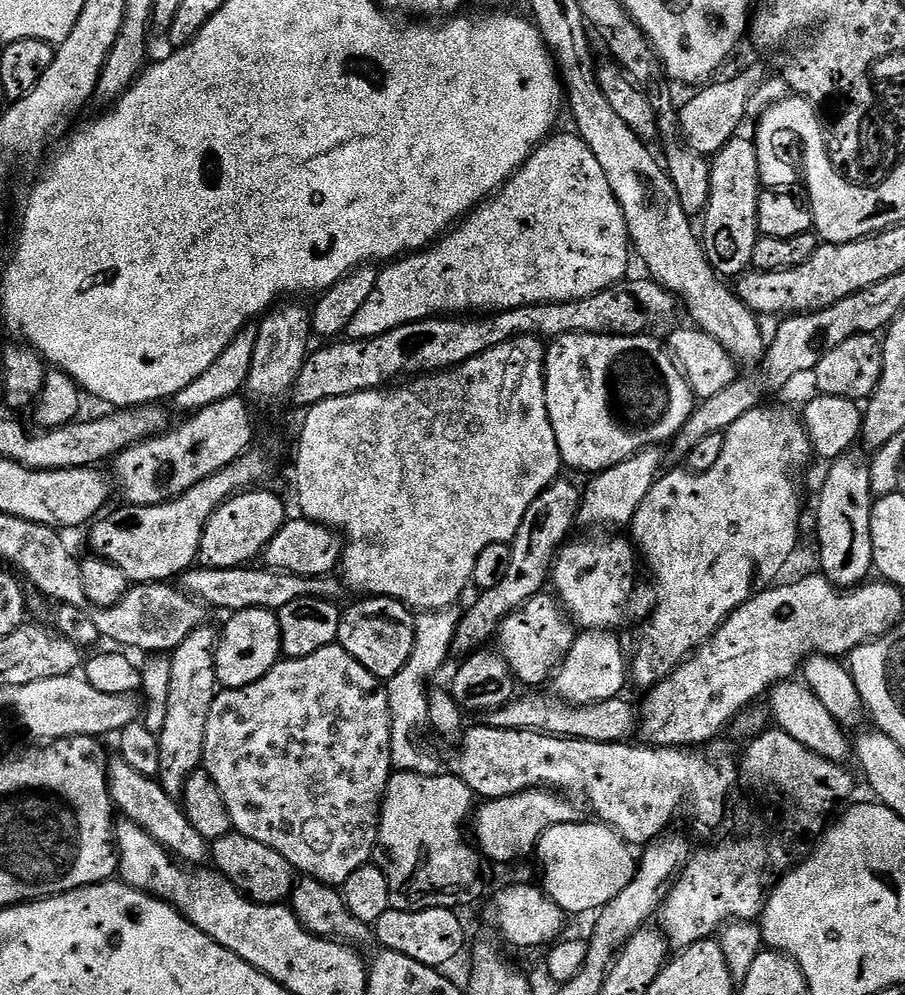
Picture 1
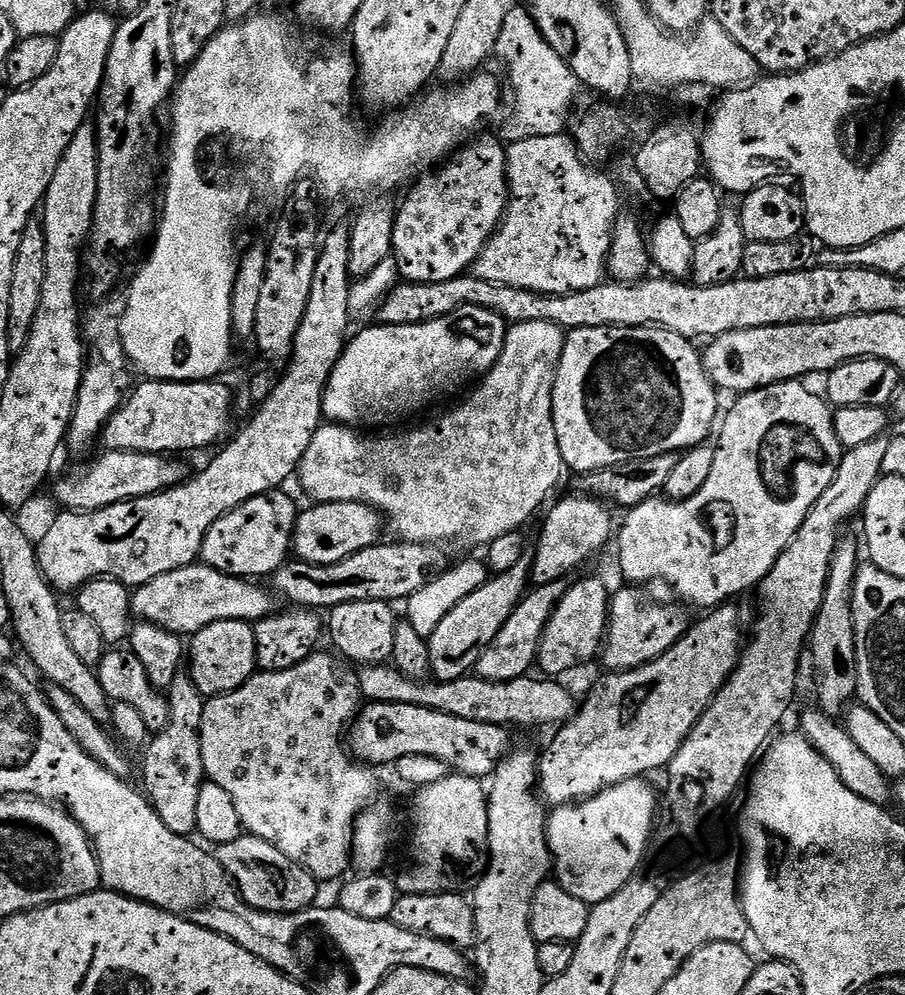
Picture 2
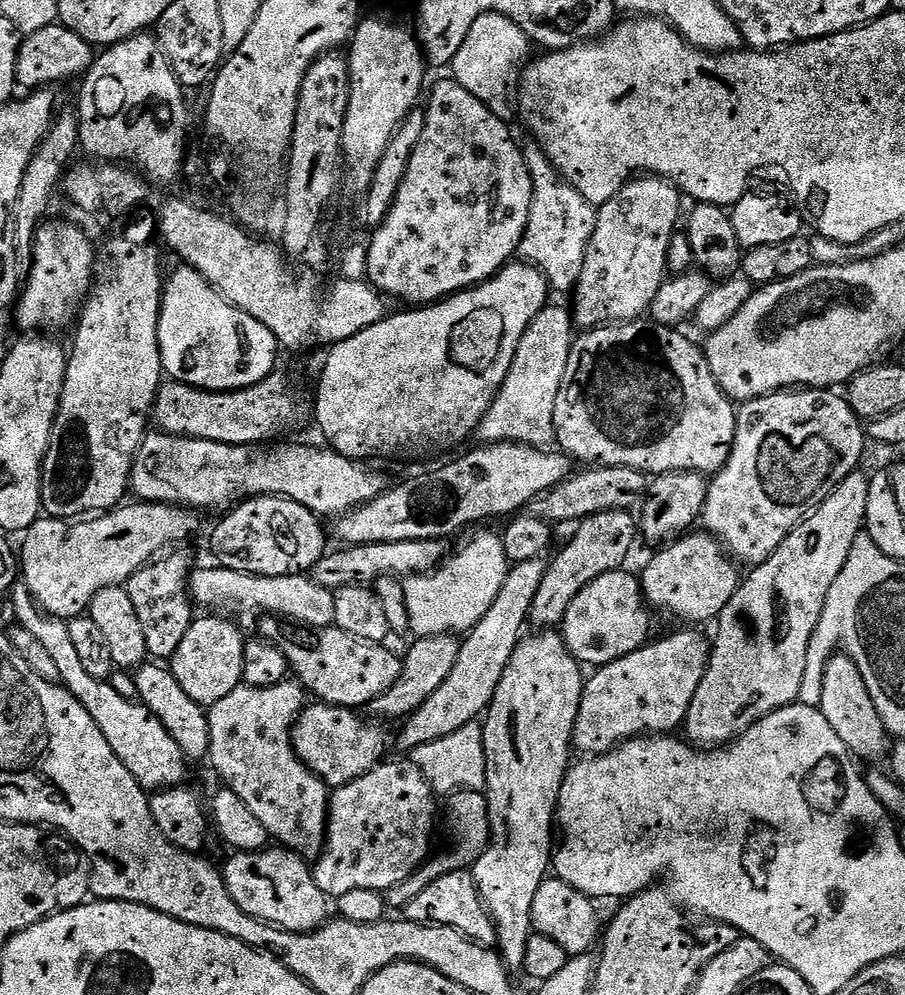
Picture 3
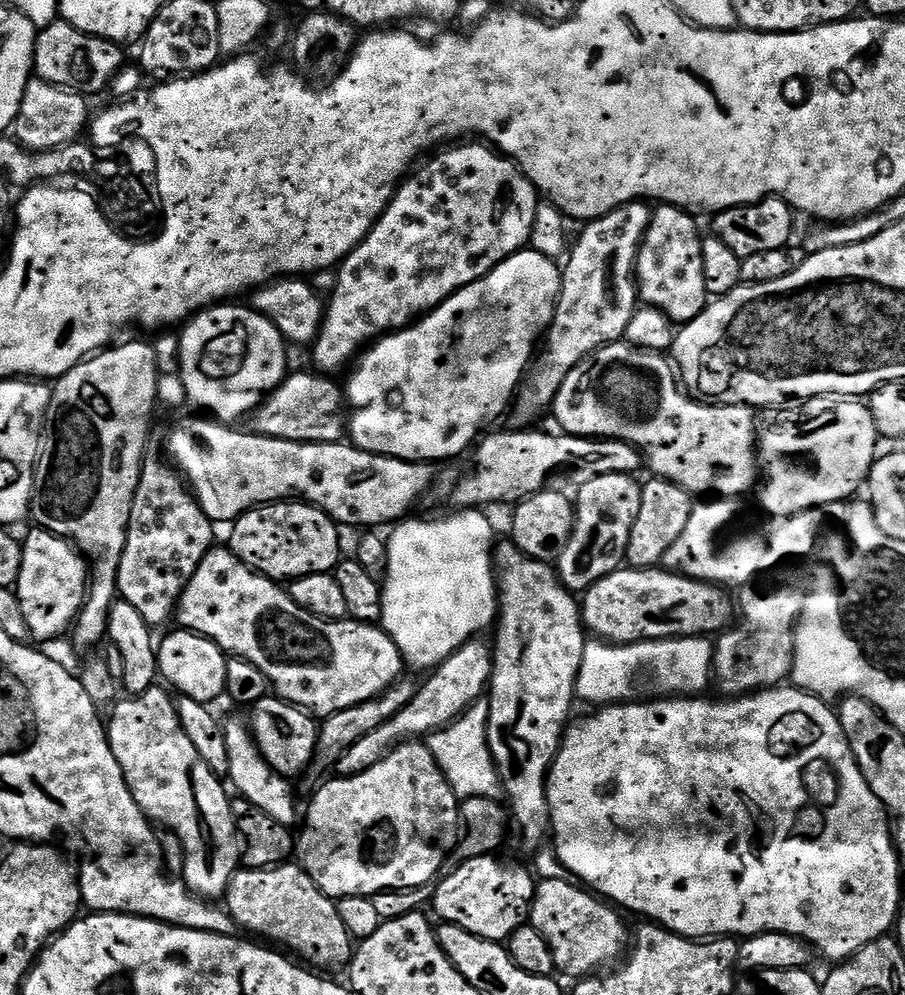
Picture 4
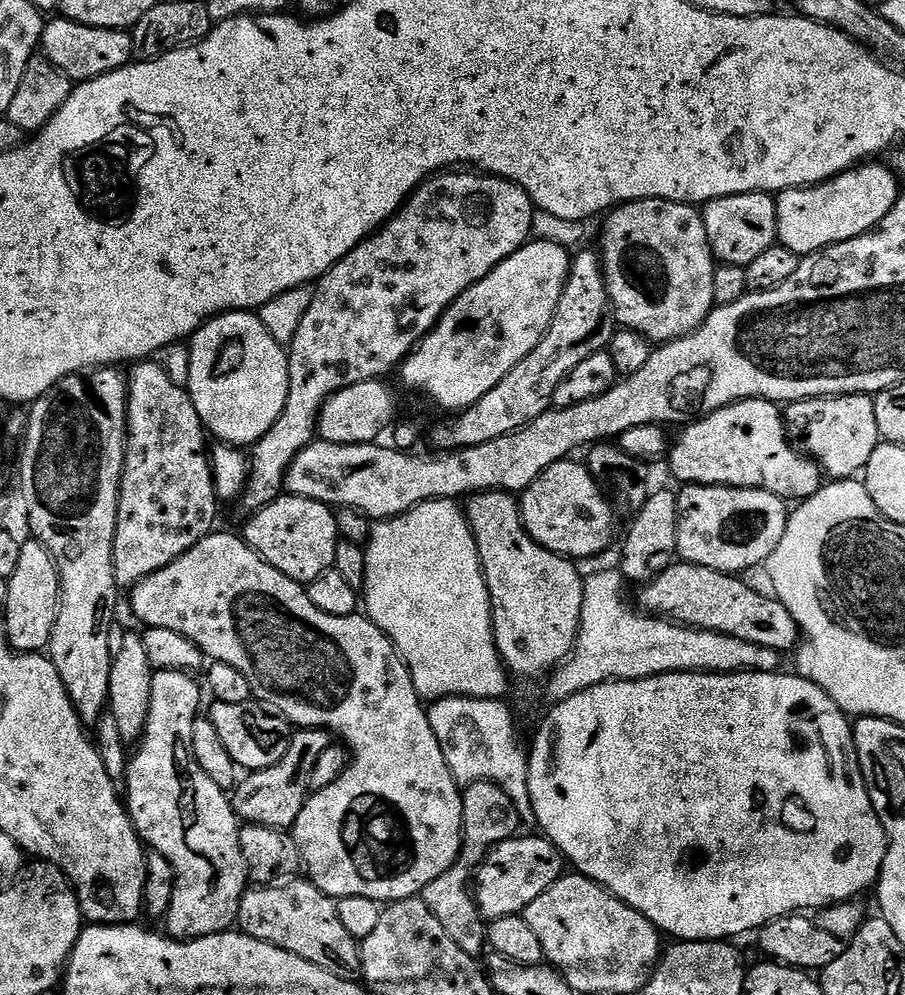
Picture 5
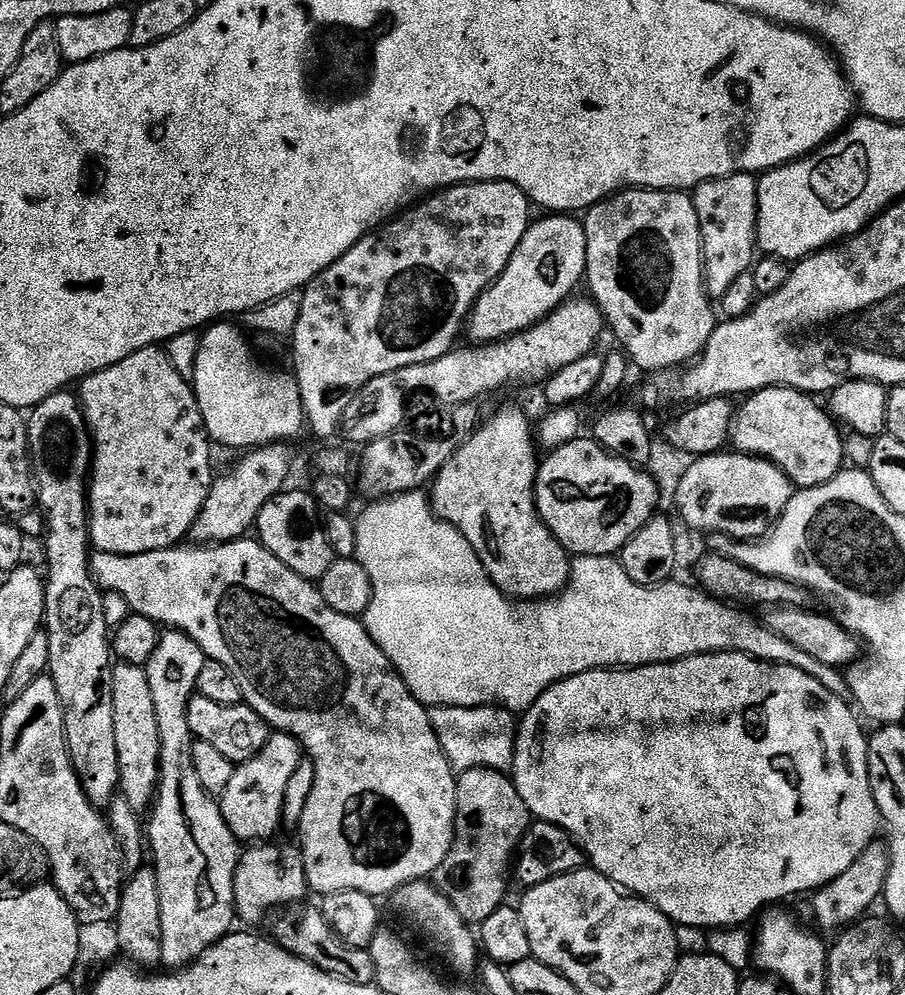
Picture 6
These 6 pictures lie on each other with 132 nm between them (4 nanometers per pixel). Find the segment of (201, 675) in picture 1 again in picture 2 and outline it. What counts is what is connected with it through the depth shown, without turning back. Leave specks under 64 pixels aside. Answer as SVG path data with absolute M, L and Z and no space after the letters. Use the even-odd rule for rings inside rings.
M184 670L178 673L166 689L166 695L171 705L170 722L166 730L155 733L147 745L142 788L158 818L166 822L166 827L174 830L174 834L192 838L197 835L198 796L202 794L202 786L206 783L200 737L206 697Z

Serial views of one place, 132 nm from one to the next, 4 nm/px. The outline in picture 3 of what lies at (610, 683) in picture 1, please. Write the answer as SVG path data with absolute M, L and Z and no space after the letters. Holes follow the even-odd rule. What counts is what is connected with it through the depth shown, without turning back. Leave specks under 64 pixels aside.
M699 531L685 534L680 539L661 547L657 551L660 553L649 558L644 573L639 573L638 576L645 600L657 613L658 611L669 612L680 620L689 620L692 623L689 625L692 626L704 626L700 624L706 623L707 620L715 621L722 614L722 610L726 610L730 598L734 598L734 594L740 589L742 579L742 572L739 572L741 569L734 563L733 557L726 554L724 545L707 531Z

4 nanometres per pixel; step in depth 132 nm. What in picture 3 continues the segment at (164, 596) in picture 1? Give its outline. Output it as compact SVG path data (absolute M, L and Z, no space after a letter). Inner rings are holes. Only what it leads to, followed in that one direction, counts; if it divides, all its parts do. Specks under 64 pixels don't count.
M211 566L197 567L190 577L190 595L204 610L225 608L232 612L260 612L306 628L331 628L334 618L335 591L326 586L318 586L311 575L299 576L252 576L248 572L235 572L229 568Z

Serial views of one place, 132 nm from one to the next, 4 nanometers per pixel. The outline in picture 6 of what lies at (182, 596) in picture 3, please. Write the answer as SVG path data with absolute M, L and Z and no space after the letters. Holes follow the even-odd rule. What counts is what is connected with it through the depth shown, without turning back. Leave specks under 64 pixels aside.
M163 347L143 348L130 358L122 358L122 362L114 362L114 366L106 366L106 370L98 370L84 377L78 384L78 399L84 410L88 430L92 433L92 471L88 481L88 536L90 544L96 552L118 554L119 556L137 556L154 550L166 550L177 547L183 536L192 531L194 522L206 502L206 494L210 494L210 486L214 479L212 472L213 441L208 439L208 431L204 428L202 410L198 410L195 391L189 380L182 378L178 370L174 370L174 362L170 362L167 351Z

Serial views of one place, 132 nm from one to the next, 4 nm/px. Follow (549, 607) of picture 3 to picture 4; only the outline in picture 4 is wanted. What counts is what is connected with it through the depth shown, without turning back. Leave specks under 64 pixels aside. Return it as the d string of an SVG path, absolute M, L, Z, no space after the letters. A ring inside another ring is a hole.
M629 473L602 474L579 485L580 493L574 496L576 520L572 533L554 560L560 581L573 594L583 594L594 582L616 572L628 559L630 530L634 530L634 518L638 518L638 506L642 506L642 484Z

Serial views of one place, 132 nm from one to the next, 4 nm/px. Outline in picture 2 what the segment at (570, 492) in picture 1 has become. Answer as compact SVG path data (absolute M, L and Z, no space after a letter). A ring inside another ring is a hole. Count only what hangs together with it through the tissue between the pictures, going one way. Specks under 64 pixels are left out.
M525 550L522 558L518 558L518 563L510 570L502 574L493 575L474 594L462 598L442 622L438 622L436 629L431 636L427 637L430 646L430 666L432 676L437 681L461 680L462 677L469 675L475 669L478 658L494 642L498 630L506 626L506 618L518 606L518 602L524 599L530 588L530 577L532 575L532 552Z

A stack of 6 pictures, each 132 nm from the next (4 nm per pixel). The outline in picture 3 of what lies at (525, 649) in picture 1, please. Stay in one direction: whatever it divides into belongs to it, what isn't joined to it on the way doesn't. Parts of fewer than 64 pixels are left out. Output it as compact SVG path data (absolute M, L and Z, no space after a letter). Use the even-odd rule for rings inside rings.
M628 570L607 572L594 578L594 582L590 582L590 586L586 586L582 594L574 598L574 602L570 602L562 625L562 635L570 654L580 665L592 664L593 669L598 669L618 658L626 658L626 654L634 654L634 650L649 643L651 615L650 605L635 575L631 576Z

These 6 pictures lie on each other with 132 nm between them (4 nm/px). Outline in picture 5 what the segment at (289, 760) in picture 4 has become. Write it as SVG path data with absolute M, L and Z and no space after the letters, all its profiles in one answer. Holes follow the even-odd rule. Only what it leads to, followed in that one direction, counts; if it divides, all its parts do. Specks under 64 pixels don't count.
M215 702L212 709L206 712L207 719L214 722L226 750L230 750L230 758L234 758L237 769L257 772L266 770L266 766L274 766L274 762L282 759L282 754L290 750L293 725L283 716L261 706L256 702L235 704L234 702Z

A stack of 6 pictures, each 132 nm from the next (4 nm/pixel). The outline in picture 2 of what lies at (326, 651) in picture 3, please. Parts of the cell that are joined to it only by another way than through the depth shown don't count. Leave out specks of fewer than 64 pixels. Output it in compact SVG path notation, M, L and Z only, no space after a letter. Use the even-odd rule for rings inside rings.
M373 664L371 666L364 666L359 669L358 679L360 681L360 691L363 699L368 702L375 702L377 704L421 704L424 708L439 708L441 710L468 710L464 708L481 708L484 712L492 712L490 715L491 723L499 724L501 726L513 726L512 724L552 724L551 726L559 726L565 724L565 722L576 713L578 707L578 700L575 700L566 689L552 678L539 678L535 680L535 675L529 674L527 676L519 676L514 678L510 682L490 682L489 680L481 680L479 676L475 674L469 674L461 678L461 680L445 680L443 682L417 682L411 680L408 676L402 675L395 666L389 666L388 664Z

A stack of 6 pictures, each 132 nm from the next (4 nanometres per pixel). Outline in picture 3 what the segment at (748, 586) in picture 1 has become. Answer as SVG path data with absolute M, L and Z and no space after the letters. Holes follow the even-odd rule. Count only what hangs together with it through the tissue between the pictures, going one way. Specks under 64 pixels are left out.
M781 390L771 392L768 396L759 396L756 400L749 400L739 405L732 449L724 467L711 477L702 524L741 565L755 566L766 562L766 558L770 558L770 554L774 554L774 550L778 550L778 546L782 546L784 539L797 528L800 521L808 513L813 512L849 474L861 467L860 459L864 456L864 444L866 445L865 425L862 423L861 417L857 416L852 407L848 405L847 399L843 395L835 396L834 393L835 391L832 390Z

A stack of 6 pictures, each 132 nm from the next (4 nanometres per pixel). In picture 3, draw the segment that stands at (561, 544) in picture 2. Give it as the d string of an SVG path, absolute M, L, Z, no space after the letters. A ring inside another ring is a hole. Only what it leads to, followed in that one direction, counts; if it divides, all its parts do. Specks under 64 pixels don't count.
M543 559L512 564L506 574L506 582L502 582L502 590L498 590L498 598L482 614L482 618L463 637L460 643L460 657L450 670L450 678L418 706L418 710L403 721L404 729L400 737L395 737L394 744L401 748L401 753L411 754L418 746L426 746L426 742L434 742L438 738L446 738L446 734L454 734L454 730L462 730L462 726L479 721L485 715L494 698L494 690L498 690L498 682L502 682L502 674L506 674L506 666L510 666L510 658L525 635L529 623L528 612L534 602L534 594L538 594L538 586L542 586L544 569Z

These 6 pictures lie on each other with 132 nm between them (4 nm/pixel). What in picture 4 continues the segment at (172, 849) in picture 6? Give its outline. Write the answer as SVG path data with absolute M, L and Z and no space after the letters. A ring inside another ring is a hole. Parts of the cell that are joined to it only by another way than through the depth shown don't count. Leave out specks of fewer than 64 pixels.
M153 686L145 692L132 694L124 699L111 709L112 721L107 721L106 731L108 745L114 750L114 758L118 758L118 766L122 766L126 786L130 794L134 794L134 802L138 802L138 806L153 825L175 832L180 839L184 848L182 879L188 889L201 898L223 897L227 893L232 875L242 864L242 837L236 830L232 800L220 785L223 784L221 777L214 775L210 766L202 762L202 754L198 754L198 750L194 750L194 742L186 738L186 730L182 730L176 700L171 691Z

